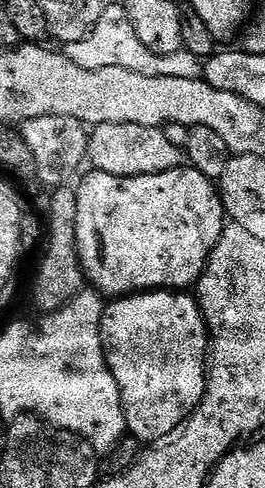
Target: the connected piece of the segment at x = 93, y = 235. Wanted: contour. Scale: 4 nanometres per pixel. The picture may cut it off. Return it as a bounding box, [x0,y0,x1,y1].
[76,168,227,296]

